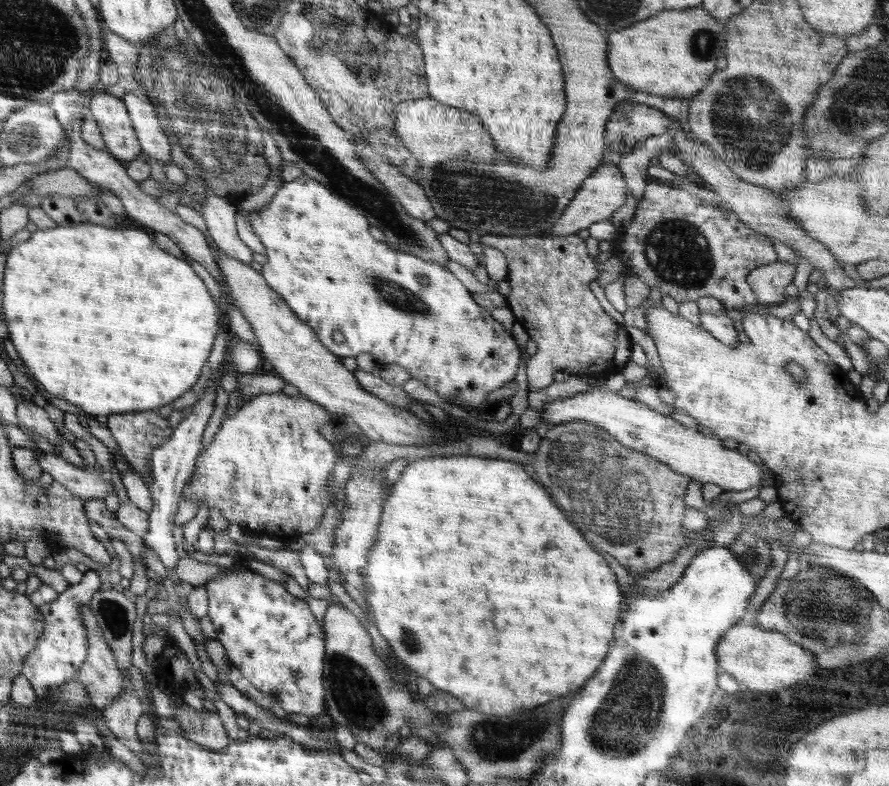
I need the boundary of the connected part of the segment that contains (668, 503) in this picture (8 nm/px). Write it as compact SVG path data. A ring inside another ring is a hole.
M585 420L553 426L548 429L546 437L541 439L534 455L528 455L522 450L518 450L518 454L520 456L516 456L514 462L522 464L526 470L536 470L540 482L550 490L550 496L564 508L566 516L572 518L570 522L574 522L584 538L594 544L592 548L610 553L622 566L637 575L653 571L674 560L683 548L701 538L711 538L717 547L728 547L746 526L743 513L736 510L725 525L713 522L701 531L683 532L682 519L687 510L684 495L692 478L674 472L667 464L647 454L622 446L608 431Z

